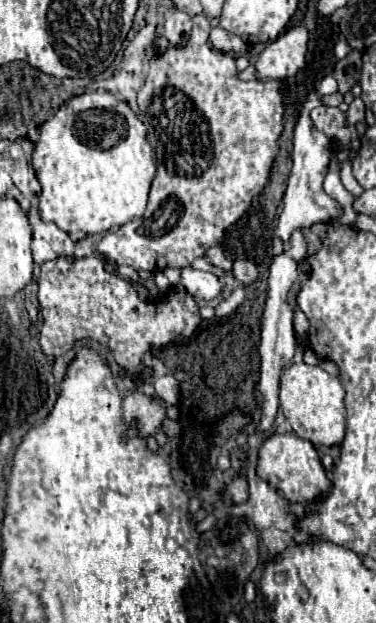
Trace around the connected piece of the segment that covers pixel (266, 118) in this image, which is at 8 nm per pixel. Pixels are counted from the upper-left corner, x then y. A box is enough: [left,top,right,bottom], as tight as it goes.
[96,16,284,272]

